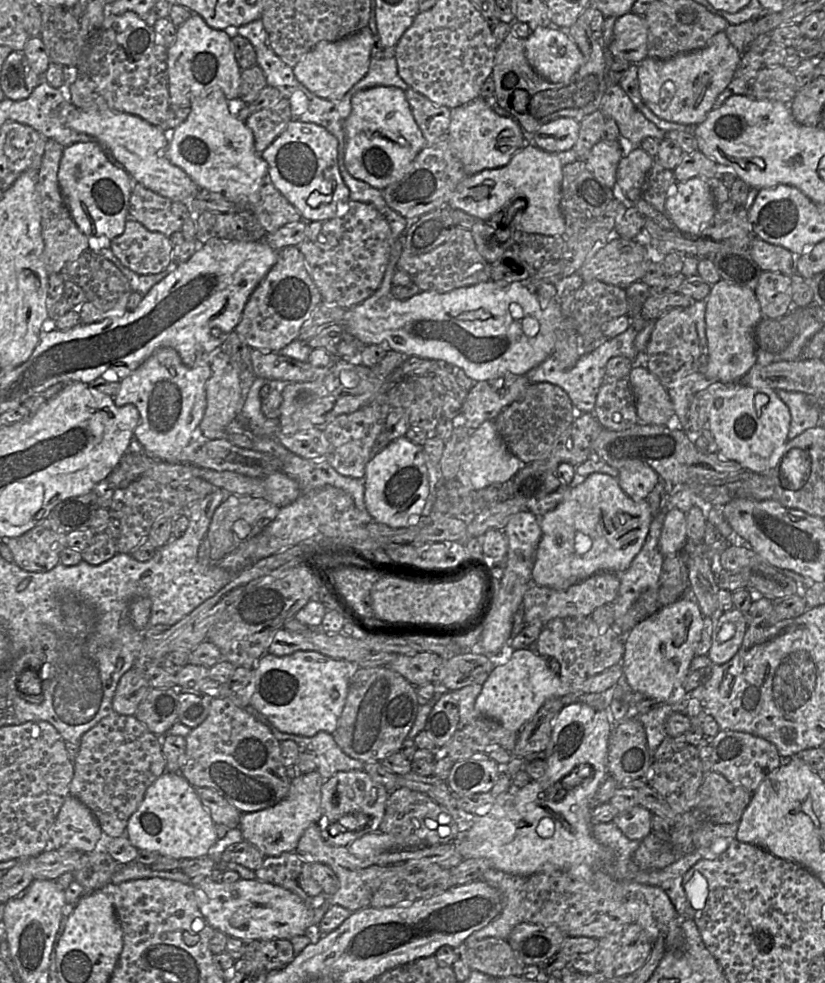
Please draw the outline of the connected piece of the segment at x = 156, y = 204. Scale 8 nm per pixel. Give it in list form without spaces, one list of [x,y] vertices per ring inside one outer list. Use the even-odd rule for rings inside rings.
[[[136,183],[129,201],[128,219],[134,219],[152,232],[159,232],[170,237],[174,232],[181,231],[184,222],[191,218],[188,202],[174,201],[163,197]]]

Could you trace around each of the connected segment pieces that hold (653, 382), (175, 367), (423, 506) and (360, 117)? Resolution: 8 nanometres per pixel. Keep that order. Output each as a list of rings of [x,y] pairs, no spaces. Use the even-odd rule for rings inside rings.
[[[634,365],[628,376],[635,401],[638,423],[665,426],[675,415],[667,389],[643,365]]]
[[[162,347],[120,380],[114,403],[118,407],[133,404],[138,409],[140,420],[134,430],[134,438],[148,456],[167,463],[178,463],[181,451],[197,435],[207,404],[205,386],[210,375],[209,363],[188,367],[175,349]]]
[[[405,435],[392,440],[373,456],[365,467],[364,503],[373,521],[391,528],[413,524],[424,512],[430,513],[430,483],[427,454],[422,445],[411,442]]]
[[[376,86],[356,92],[351,113],[345,121],[344,166],[349,174],[383,191],[400,180],[426,145],[404,91],[394,86]]]

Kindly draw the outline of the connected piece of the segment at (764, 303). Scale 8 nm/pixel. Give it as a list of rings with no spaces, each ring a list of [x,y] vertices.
[[[762,272],[754,290],[762,317],[781,318],[793,307],[791,277],[779,272]]]

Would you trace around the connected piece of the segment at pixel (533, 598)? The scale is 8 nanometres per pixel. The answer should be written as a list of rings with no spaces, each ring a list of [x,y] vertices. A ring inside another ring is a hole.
[[[613,572],[596,573],[566,590],[554,590],[533,584],[525,592],[522,601],[525,625],[535,619],[546,624],[555,618],[588,617],[596,608],[604,604],[611,604],[618,594],[619,587],[620,580],[617,574]]]

